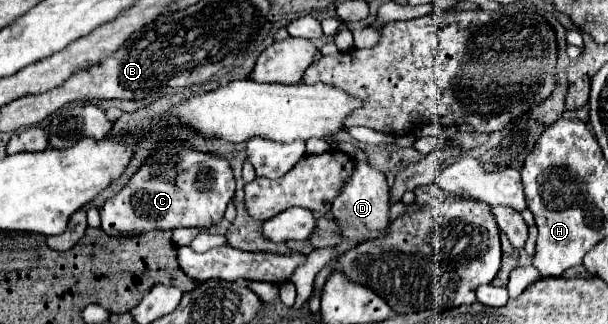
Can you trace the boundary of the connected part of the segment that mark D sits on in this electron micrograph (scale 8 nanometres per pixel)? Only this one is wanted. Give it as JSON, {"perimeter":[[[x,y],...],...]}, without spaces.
{"perimeter":[[[357,163],[349,183],[341,189],[339,197],[333,201],[331,215],[333,219],[337,219],[337,223],[341,223],[341,237],[353,243],[363,243],[387,235],[391,221],[389,221],[389,185],[385,181],[385,175],[373,169],[369,163]]]}

